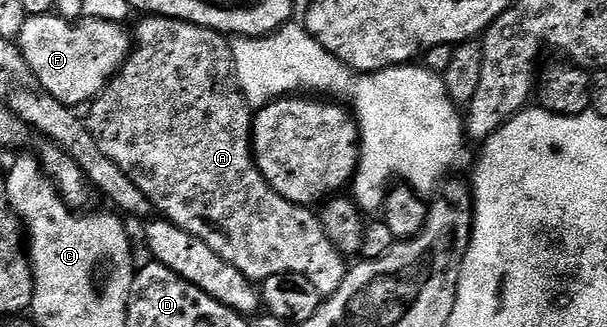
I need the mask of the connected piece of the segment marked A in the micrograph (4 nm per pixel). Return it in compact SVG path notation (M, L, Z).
M160 16L142 18L145 19L138 24L137 34L135 30L135 45L130 49L129 57L126 58L114 78L93 99L87 110L88 128L98 142L99 148L102 149L103 155L125 170L126 176L138 186L139 191L147 196L154 211L164 221L173 222L179 228L183 228L183 232L203 240L203 244L207 244L207 248L211 248L219 256L223 256L223 260L227 260L227 264L235 264L235 268L239 268L239 272L243 272L243 276L247 276L254 284L260 284L271 276L298 274L311 280L311 284L315 284L315 288L319 288L319 292L323 296L333 294L345 279L346 259L337 251L335 244L331 244L327 232L321 227L320 217L314 211L312 214L309 206L300 206L279 196L279 192L275 192L271 188L271 184L267 184L267 180L261 174L261 169L257 167L251 141L254 115L251 113L251 107L245 101L238 79L235 77L235 63L230 39L217 30L209 30L206 26L196 26L178 18L162 18Z

